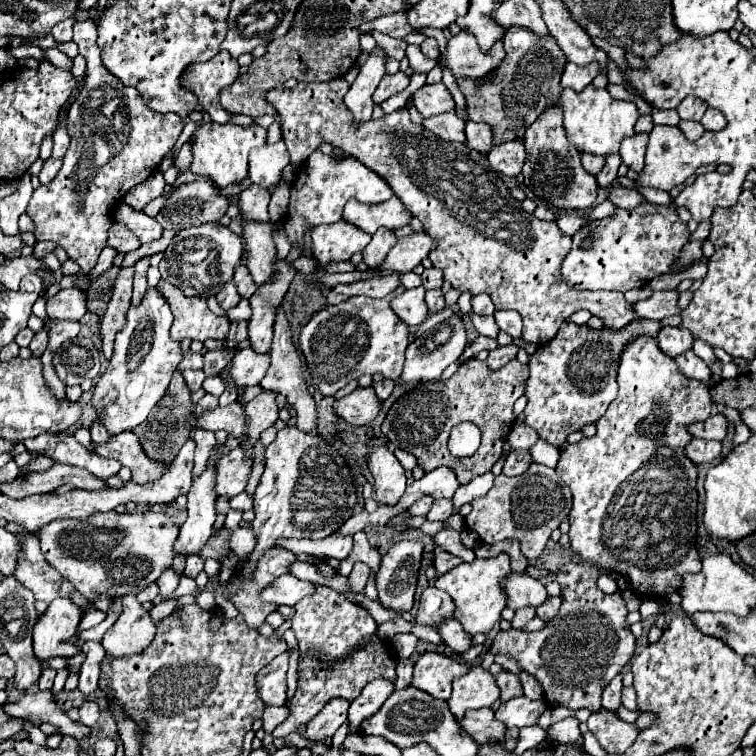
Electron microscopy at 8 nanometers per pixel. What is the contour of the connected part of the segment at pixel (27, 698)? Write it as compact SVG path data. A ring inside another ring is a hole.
M39 690L39 692L25 692L19 700L3 704L5 712L9 716L17 718L27 718L29 722L39 720L41 724L53 724L59 728L59 734L63 736L73 736L81 742L91 738L91 728L81 724L81 722L71 722L69 716L61 710L61 706L55 702L51 690Z

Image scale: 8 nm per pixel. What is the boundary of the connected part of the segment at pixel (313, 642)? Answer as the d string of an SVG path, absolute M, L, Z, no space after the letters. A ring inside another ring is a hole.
M315 584L315 592L295 604L291 630L299 642L297 690L295 696L287 700L285 708L289 716L273 730L273 738L285 738L297 732L299 726L305 726L333 698L353 702L365 684L375 678L385 678L389 682L397 680L397 662L391 648L377 636L377 624L371 614L361 604L325 584ZM361 642L365 644L363 648L359 648Z

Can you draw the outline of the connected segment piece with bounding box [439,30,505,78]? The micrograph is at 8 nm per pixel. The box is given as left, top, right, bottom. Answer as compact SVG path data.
M459 32L447 42L447 54L445 60L439 62L441 66L449 66L453 76L471 76L471 78L481 78L487 72L495 70L497 64L503 60L503 42L497 40L489 52L483 52L471 36L471 32Z

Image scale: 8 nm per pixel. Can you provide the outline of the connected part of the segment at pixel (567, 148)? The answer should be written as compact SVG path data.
M557 106L547 110L527 128L523 142L527 148L527 160L523 166L525 186L529 186L537 198L561 210L587 210L593 206L597 198L597 180L581 166L579 150L565 136L561 110Z

